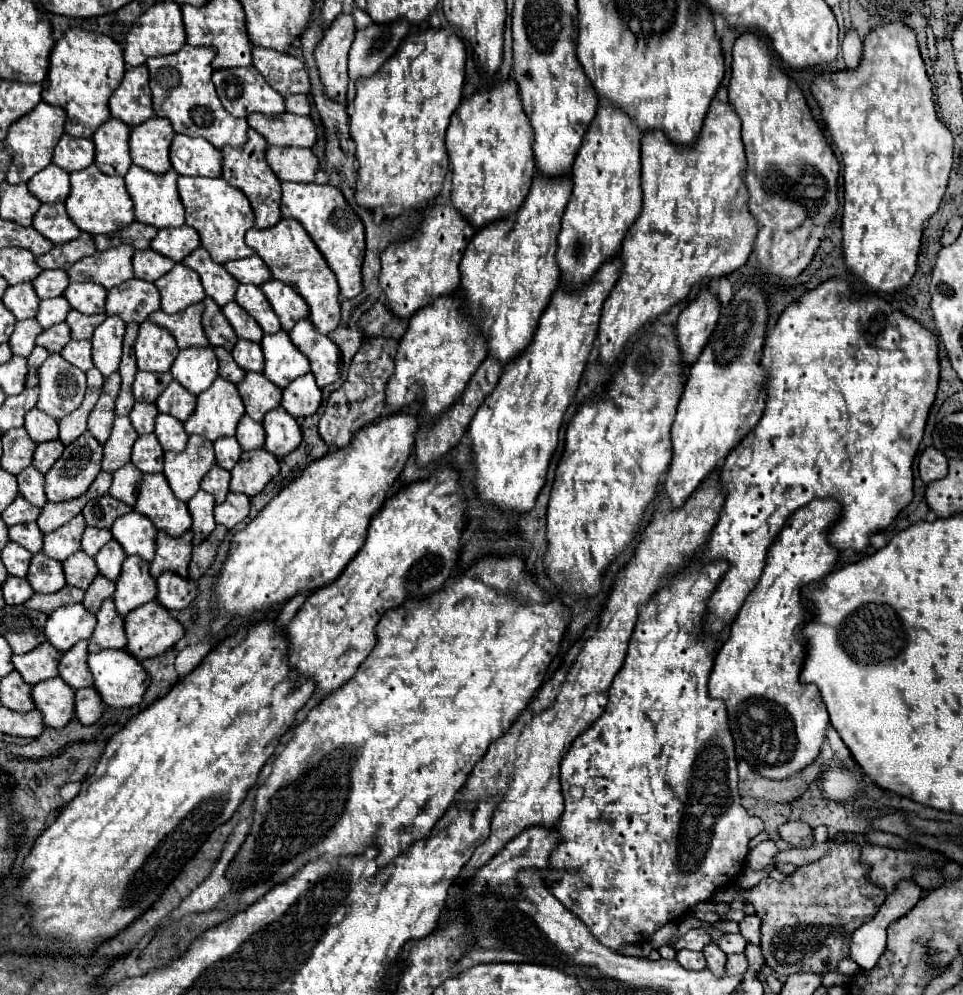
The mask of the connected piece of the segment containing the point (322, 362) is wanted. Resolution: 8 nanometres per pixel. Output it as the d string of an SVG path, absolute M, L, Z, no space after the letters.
M301 319L293 331L289 331L289 337L293 345L307 355L319 387L339 379L339 347L327 335L321 335L307 319Z

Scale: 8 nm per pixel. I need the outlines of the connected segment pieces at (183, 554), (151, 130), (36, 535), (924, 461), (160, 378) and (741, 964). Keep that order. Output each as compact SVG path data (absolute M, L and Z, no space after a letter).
M165 531L157 535L157 553L151 561L151 575L159 577L163 571L173 571L181 577L187 577L189 561L191 561L191 539L193 533L187 531L179 537L171 537Z
M151 117L147 123L141 123L131 129L131 159L135 165L153 171L165 173L171 169L169 147L175 137L175 131L169 119Z
M23 523L23 525L13 525L9 527L9 537L11 541L19 543L31 553L39 553L43 547L43 533L39 531L37 523Z
M927 447L919 459L919 475L923 483L943 479L947 475L947 457L943 457L935 447Z
M137 371L135 383L133 383L135 399L151 403L167 389L167 385L171 381L173 381L171 373L145 373L145 371Z
M745 953L729 955L729 959L727 959L727 975L743 975L745 971L747 971Z

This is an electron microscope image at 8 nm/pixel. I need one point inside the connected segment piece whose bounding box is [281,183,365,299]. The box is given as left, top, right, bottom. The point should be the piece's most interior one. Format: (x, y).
(334, 227)

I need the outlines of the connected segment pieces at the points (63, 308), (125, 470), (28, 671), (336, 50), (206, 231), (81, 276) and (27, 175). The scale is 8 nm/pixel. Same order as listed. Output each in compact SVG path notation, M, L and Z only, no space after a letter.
M53 297L53 299L43 299L39 305L37 321L41 323L43 329L49 329L51 325L57 325L65 321L67 313L71 311L71 305L67 303L65 297Z
M127 463L113 473L113 483L111 483L109 493L115 499L133 507L137 501L141 479L143 479L143 473L137 467L133 467L133 463Z
M43 643L29 653L13 655L13 665L29 685L37 685L59 675L61 655L63 653L57 651L51 643Z
M341 13L327 29L315 51L321 81L331 99L345 103L347 91L347 55L355 39L355 21L351 13Z
M179 177L177 185L185 205L185 223L199 233L201 245L211 253L215 263L223 265L227 261L255 255L255 251L245 245L245 231L255 225L255 215L249 199L239 189L231 187L223 177Z
M119 245L111 247L107 251L97 251L95 255L89 255L75 265L69 267L69 279L71 281L93 281L103 285L105 289L113 289L119 283L133 279L133 259L135 247L131 245Z
M39 103L31 113L23 115L23 119L15 121L9 127L9 135L5 139L5 143L13 149L13 163L7 171L7 181L9 183L25 183L29 181L35 173L39 173L41 169L45 169L51 163L53 157L53 149L57 145L57 141L63 135L63 125L65 125L67 113L61 107L49 105L49 103Z

